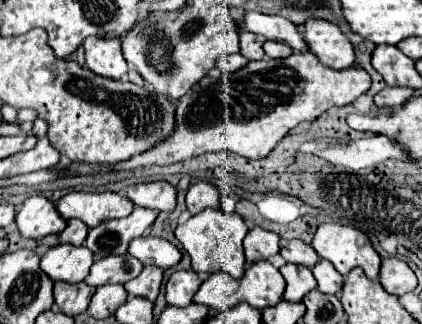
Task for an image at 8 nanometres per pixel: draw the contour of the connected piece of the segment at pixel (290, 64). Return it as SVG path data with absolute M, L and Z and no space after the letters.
M312 52L292 54L290 58L284 58L284 60L266 58L260 62L248 62L244 68L232 74L224 74L220 80L214 80L212 76L202 78L186 96L182 96L176 102L176 126L168 138L164 138L150 150L132 156L132 160L110 166L110 170L130 172L136 168L146 168L146 166L164 166L164 164L182 162L182 160L188 160L206 152L234 152L248 160L258 160L258 158L268 156L272 148L286 134L290 134L298 124L316 120L330 106L352 104L360 94L368 92L368 88L370 88L370 76L360 66L346 68L346 70L332 70L330 66L320 64L320 60Z

